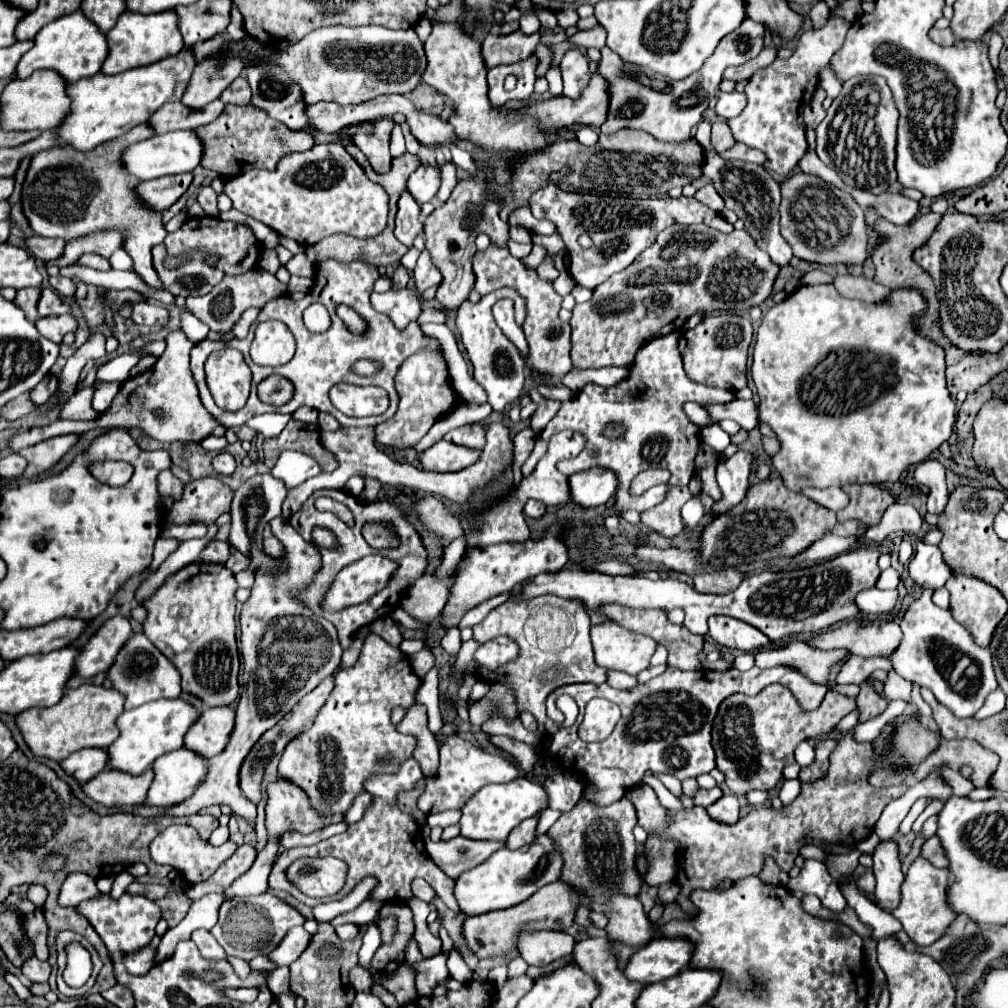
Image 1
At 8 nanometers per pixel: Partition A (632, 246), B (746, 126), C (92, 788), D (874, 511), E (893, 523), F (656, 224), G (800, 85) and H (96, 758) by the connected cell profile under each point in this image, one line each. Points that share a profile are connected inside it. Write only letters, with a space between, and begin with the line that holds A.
A F
B G
C
D
E
H

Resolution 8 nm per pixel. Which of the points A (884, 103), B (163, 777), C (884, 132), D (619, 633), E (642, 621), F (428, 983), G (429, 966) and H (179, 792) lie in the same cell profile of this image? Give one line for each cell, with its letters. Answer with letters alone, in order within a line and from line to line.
A C
B H
D
E
F G

